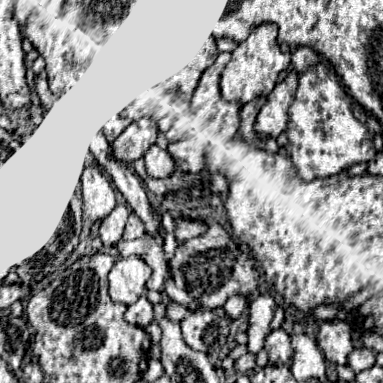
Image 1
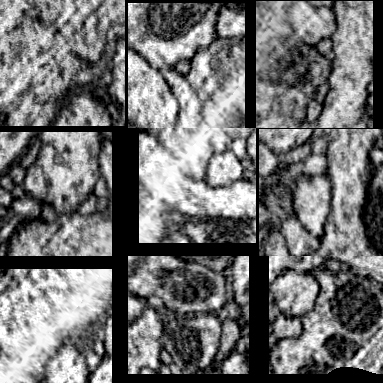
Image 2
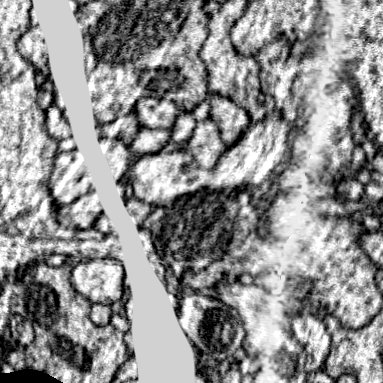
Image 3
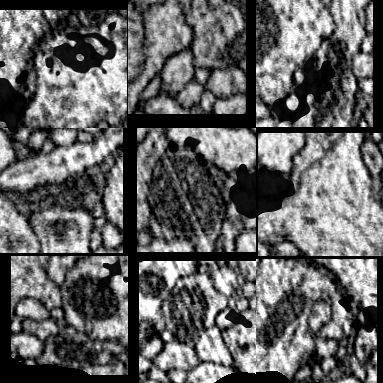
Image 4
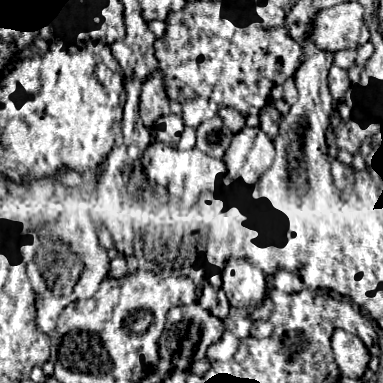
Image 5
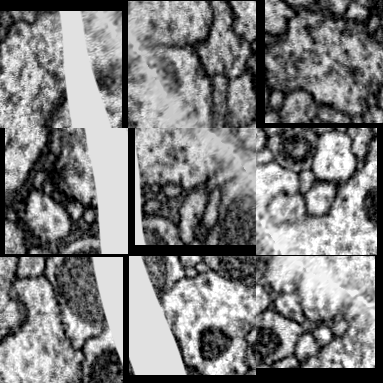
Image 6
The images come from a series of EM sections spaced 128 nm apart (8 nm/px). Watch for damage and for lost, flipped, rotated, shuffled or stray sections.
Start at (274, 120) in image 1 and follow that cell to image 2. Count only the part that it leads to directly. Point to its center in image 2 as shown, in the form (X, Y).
(243, 201)

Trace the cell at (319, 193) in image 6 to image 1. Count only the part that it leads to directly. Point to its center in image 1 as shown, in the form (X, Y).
(111, 230)

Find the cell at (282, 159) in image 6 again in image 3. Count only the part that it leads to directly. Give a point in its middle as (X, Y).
(148, 142)

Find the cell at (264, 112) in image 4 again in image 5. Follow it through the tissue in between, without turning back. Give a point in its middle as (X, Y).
(235, 121)

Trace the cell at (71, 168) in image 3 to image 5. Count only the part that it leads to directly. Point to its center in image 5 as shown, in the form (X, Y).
(251, 151)

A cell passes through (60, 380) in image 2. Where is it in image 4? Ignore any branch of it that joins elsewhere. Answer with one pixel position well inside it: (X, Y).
(65, 234)

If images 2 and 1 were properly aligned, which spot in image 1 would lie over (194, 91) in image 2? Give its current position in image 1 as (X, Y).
(202, 63)

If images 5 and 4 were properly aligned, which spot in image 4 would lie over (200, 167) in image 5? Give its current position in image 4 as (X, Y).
(241, 137)

